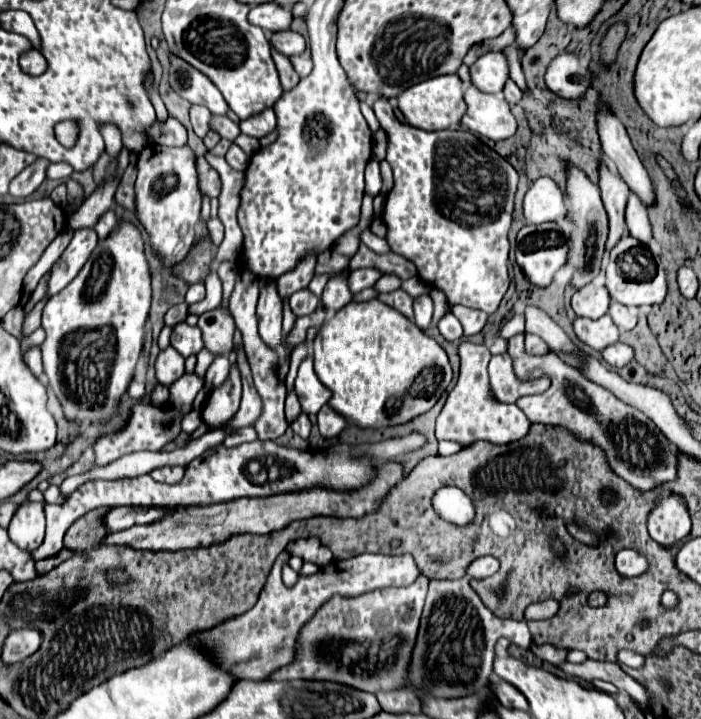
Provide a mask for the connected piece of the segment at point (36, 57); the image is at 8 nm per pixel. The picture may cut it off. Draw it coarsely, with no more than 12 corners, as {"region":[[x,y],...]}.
{"region":[[36,49],[20,57],[28,75],[42,75],[46,61]]}

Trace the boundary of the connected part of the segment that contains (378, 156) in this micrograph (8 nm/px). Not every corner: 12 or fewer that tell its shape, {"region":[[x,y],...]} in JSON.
{"region":[[382,128],[373,134],[373,157],[386,157],[387,135]]}

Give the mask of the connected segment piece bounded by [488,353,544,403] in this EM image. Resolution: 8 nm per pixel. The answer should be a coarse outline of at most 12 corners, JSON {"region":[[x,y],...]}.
{"region":[[494,355],[490,387],[502,403],[544,391],[542,379],[518,381],[512,357]]}

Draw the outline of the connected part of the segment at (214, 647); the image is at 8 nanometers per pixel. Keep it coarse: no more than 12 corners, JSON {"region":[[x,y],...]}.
{"region":[[362,553],[300,575],[274,565],[258,603],[196,637],[240,679],[296,659],[330,597],[406,587],[410,555]]}

